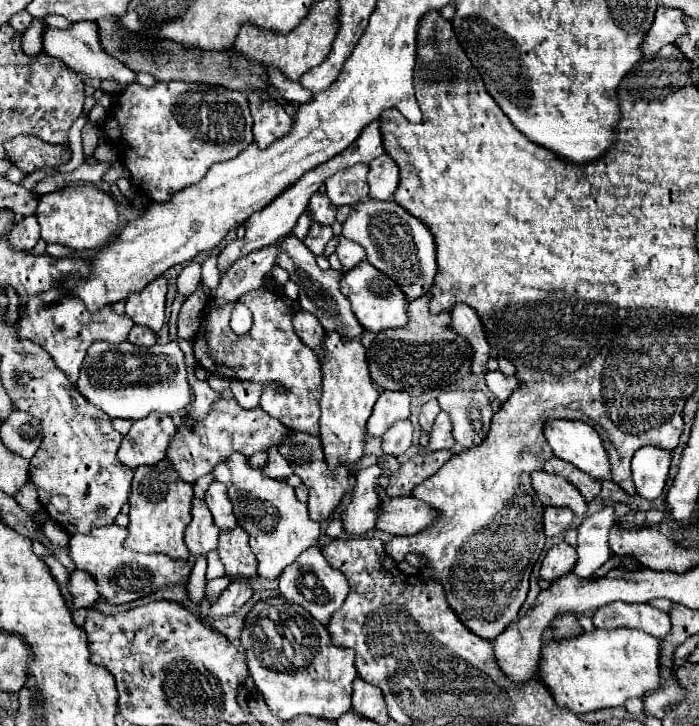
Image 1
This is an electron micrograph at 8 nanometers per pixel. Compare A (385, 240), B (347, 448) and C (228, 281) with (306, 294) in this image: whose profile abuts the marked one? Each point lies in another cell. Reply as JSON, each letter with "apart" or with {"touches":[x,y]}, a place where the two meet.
{"A":"apart","B":{"touches":[342,334]},"C":{"touches":[277,252]}}

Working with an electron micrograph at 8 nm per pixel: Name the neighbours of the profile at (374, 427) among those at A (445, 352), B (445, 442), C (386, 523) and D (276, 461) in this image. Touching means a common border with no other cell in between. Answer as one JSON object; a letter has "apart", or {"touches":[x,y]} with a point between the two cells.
{"A":{"touches":[397,390]},"B":"apart","C":"apart","D":"apart"}

